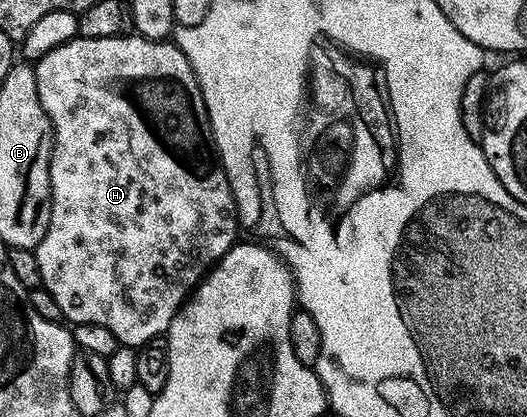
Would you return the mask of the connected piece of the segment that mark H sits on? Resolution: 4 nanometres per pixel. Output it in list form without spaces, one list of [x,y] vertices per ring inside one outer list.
[[[78,35],[72,41],[63,43],[63,47],[55,47],[55,51],[43,55],[43,59],[36,62],[35,68],[39,103],[43,111],[47,111],[53,128],[53,154],[49,160],[51,219],[35,250],[41,285],[58,303],[66,322],[73,325],[99,323],[99,327],[107,327],[107,331],[111,331],[111,335],[115,335],[122,346],[146,345],[148,341],[168,334],[174,315],[181,310],[201,278],[220,261],[228,249],[233,248],[239,234],[237,204],[233,201],[225,168],[221,166],[213,147],[209,116],[191,63],[187,63],[181,48],[169,39],[152,41],[136,35],[87,39]]]

